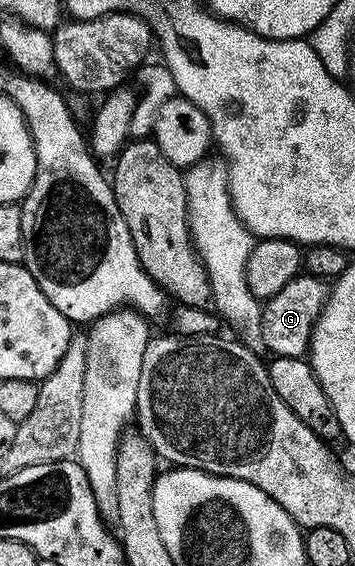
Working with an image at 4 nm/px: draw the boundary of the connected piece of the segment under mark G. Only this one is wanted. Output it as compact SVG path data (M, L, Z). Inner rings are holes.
M300 275L289 279L277 295L262 306L261 332L268 354L277 357L303 357L310 350L317 319L327 302L329 285L322 277Z

